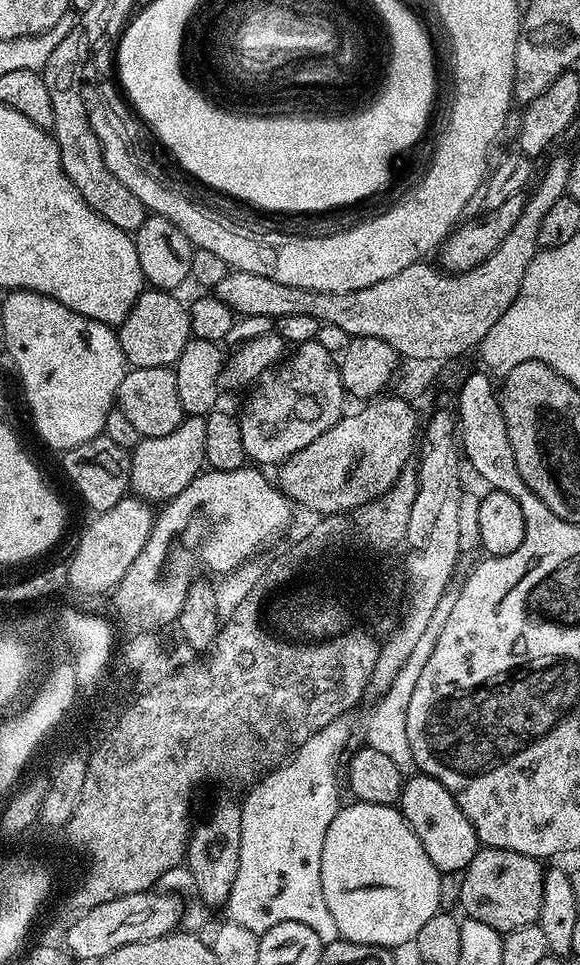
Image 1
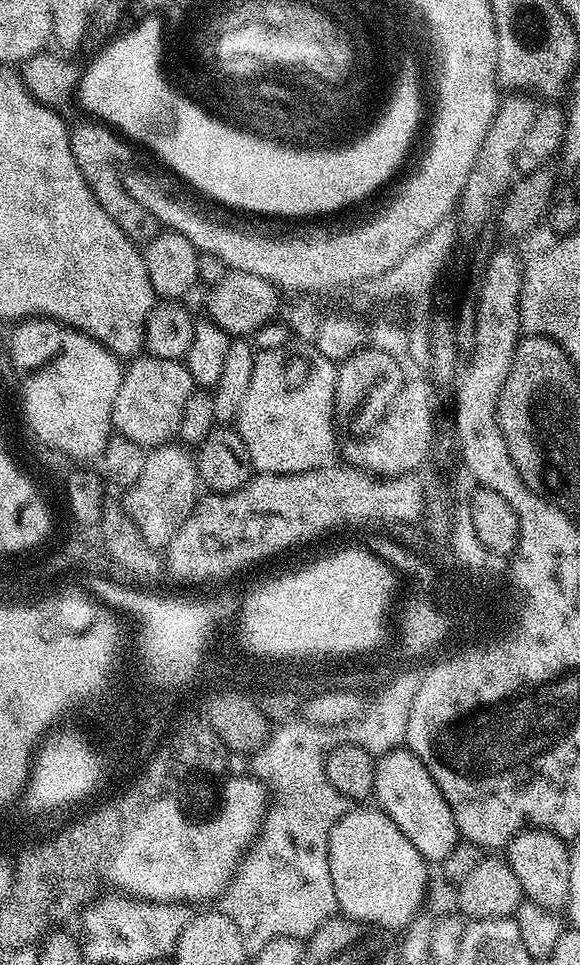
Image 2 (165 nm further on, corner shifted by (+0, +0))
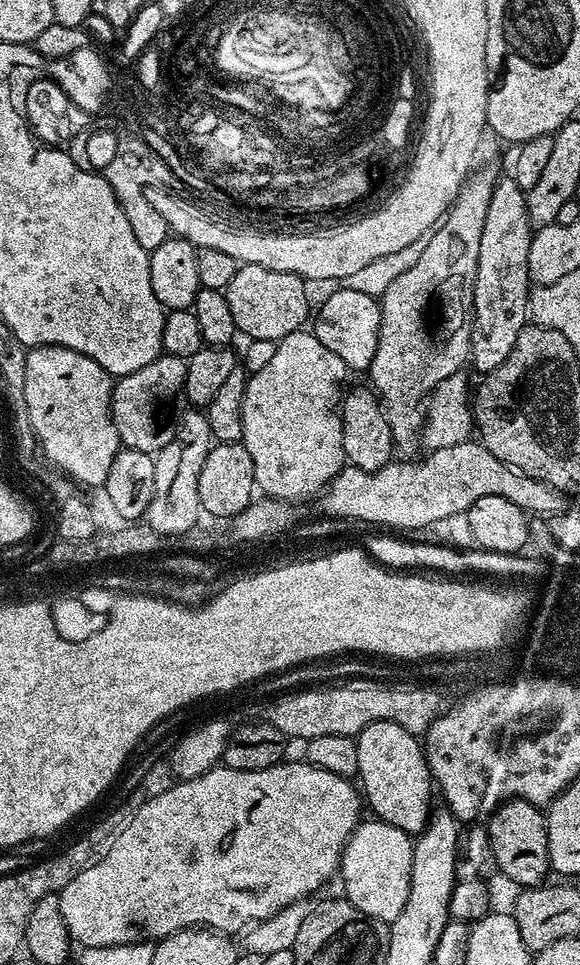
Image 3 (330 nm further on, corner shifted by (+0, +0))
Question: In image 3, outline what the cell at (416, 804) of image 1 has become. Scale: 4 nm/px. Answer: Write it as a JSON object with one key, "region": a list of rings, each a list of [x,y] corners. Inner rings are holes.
{"region":[[[392,720],[370,722],[359,729],[355,741],[358,746],[356,776],[367,807],[368,804],[372,807],[371,815],[409,834],[423,832],[434,809],[434,781],[421,741]]]}

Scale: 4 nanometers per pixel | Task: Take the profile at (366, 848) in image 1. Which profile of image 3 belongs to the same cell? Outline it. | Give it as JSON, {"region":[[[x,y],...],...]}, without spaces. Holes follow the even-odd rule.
{"region":[[[368,818],[356,825],[340,858],[338,876],[339,879],[344,879],[343,895],[354,906],[358,906],[362,914],[391,922],[402,913],[410,890],[413,843],[413,837],[409,833],[398,830],[398,826],[390,826],[385,820]]]}

